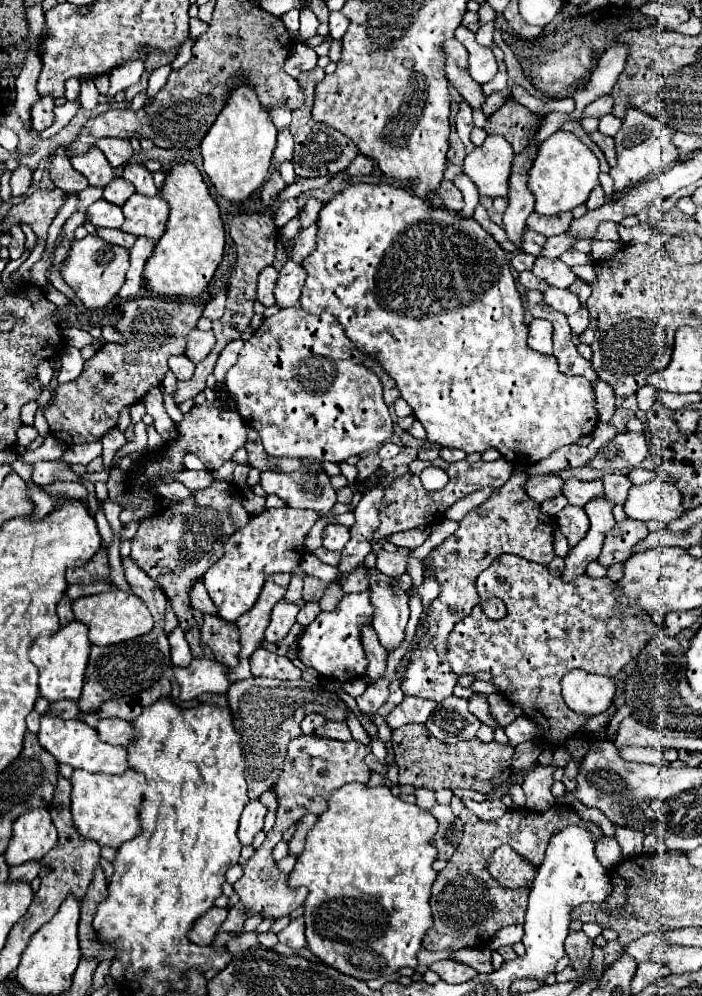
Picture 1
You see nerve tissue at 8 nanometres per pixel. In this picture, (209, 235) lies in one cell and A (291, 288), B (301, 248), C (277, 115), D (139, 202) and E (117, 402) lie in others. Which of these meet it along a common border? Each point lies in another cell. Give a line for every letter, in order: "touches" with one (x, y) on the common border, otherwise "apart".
A: apart
B: apart
C: apart
D: touches (168, 215)
E: touches (178, 298)

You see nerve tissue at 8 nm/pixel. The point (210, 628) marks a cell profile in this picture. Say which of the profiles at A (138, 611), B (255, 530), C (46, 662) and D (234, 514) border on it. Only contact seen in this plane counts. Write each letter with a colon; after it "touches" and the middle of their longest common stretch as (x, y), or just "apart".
A: apart
B: touches (224, 620)
C: apart
D: touches (205, 645)

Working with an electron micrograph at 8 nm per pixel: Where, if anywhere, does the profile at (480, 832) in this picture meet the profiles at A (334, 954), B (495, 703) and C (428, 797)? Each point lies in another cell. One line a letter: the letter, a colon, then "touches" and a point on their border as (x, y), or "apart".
A: touches (430, 910)
B: apart
C: apart

